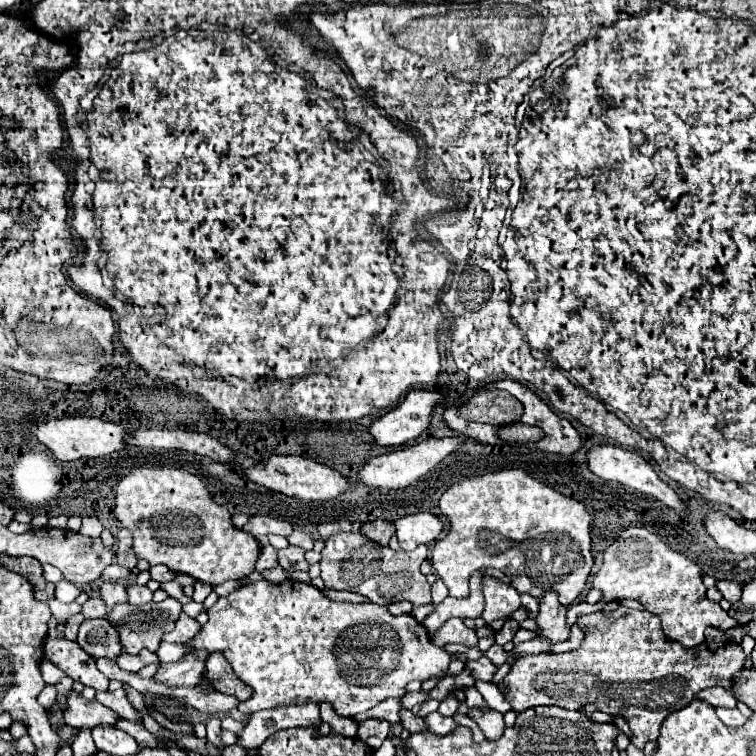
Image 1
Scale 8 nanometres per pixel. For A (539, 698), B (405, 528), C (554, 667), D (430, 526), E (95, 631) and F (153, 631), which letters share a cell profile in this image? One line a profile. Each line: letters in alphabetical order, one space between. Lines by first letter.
A C
B D
E
F

